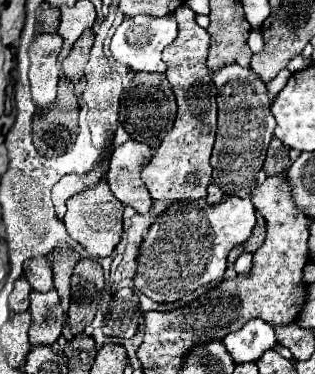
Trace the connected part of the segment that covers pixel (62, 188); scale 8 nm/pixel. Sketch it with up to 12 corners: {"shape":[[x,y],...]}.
{"shape":[[100,158],[90,172],[66,174],[52,188],[58,218],[66,214],[66,200],[98,184],[108,164]]}

